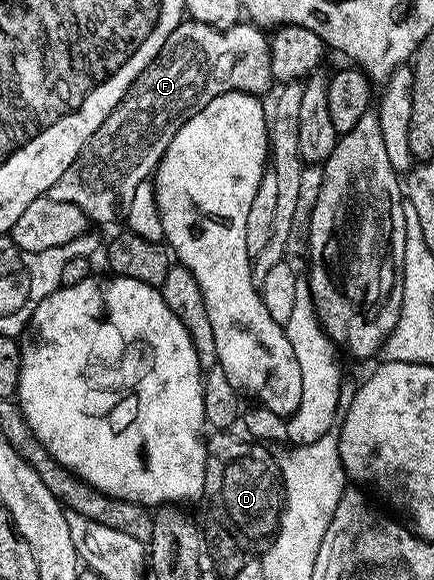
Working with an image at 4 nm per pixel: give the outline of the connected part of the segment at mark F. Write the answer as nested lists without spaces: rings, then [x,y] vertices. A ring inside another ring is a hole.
[[[190,19],[180,20],[179,26],[165,39],[165,47],[157,51],[153,63],[137,75],[137,79],[129,87],[127,94],[121,99],[115,110],[93,131],[89,143],[73,159],[69,171],[53,183],[49,196],[53,200],[61,203],[75,204],[81,209],[85,216],[92,222],[95,221],[115,221],[124,216],[129,207],[129,202],[133,199],[133,191],[141,187],[141,183],[148,180],[159,167],[159,160],[165,155],[169,143],[173,143],[173,133],[181,131],[193,115],[207,100],[214,96],[217,87],[214,83],[219,75],[216,63],[221,57],[227,56],[231,52],[231,59],[223,63],[223,85],[224,93],[254,93],[264,95],[271,89],[271,83],[276,80],[271,70],[271,45],[268,34],[260,26],[254,23],[240,23],[234,25],[226,31],[214,29],[200,21]]]

